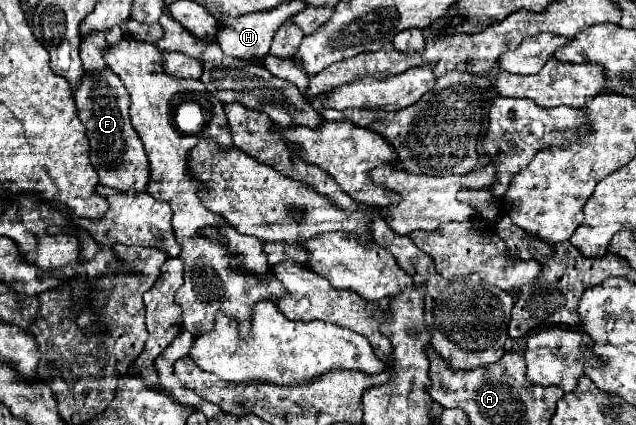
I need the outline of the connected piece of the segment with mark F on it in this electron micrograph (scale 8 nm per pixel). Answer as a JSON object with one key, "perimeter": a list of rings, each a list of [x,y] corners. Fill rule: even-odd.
{"perimeter":[[[104,68],[102,72],[94,74],[84,74],[74,100],[80,120],[86,126],[86,136],[90,140],[90,162],[98,172],[100,184],[122,192],[146,190],[150,176],[148,158],[140,136],[130,124],[130,98],[120,78],[110,68]]]}

